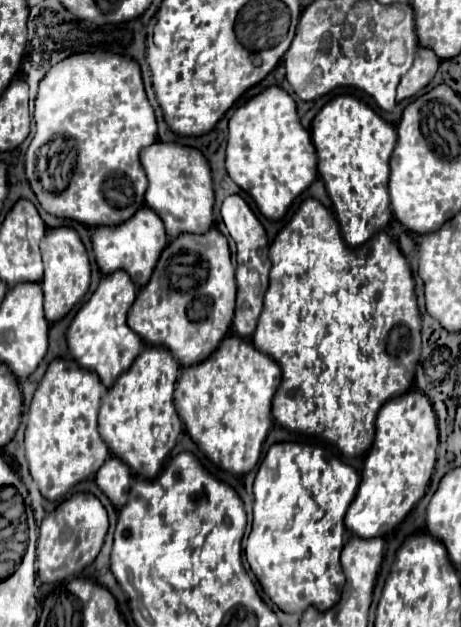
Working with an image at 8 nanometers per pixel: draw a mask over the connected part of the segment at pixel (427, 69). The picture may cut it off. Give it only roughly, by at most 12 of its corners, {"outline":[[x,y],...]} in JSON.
{"outline":[[419,46],[411,70],[399,82],[397,102],[433,80],[439,58]]}

